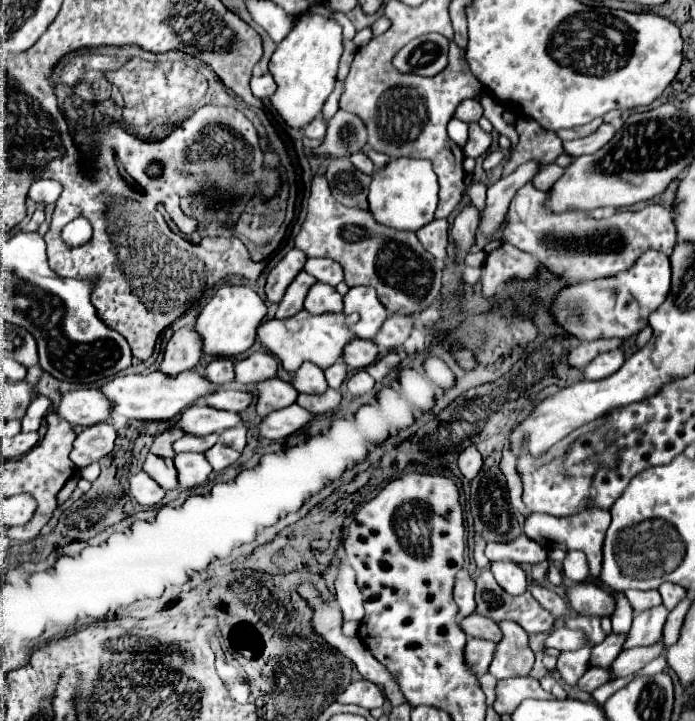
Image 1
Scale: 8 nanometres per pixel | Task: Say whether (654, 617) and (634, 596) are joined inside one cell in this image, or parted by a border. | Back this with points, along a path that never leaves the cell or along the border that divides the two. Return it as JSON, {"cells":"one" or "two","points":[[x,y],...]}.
{"cells":"two","points":[[635,614],[639,612],[644,612],[645,610],[649,610],[649,608],[656,608],[657,606],[662,605]]}

